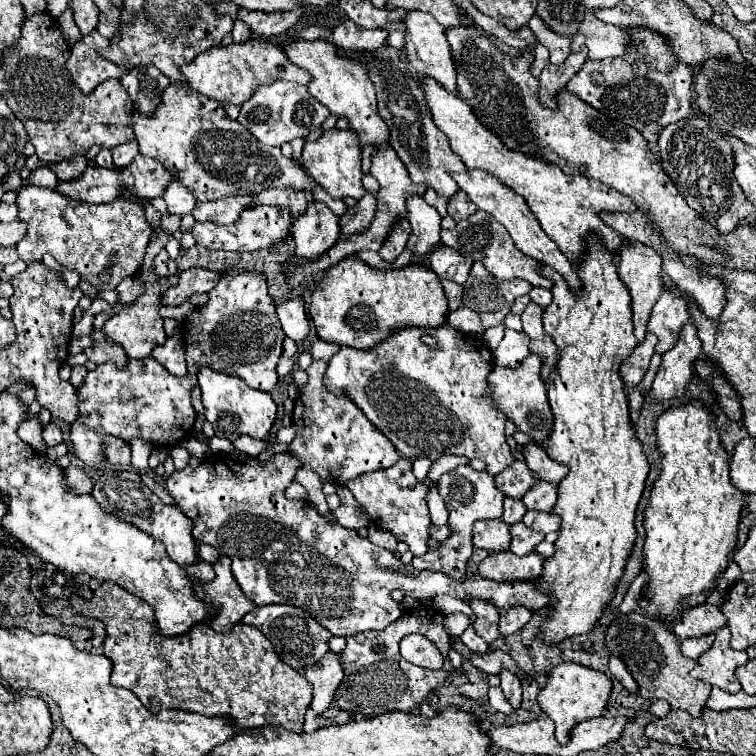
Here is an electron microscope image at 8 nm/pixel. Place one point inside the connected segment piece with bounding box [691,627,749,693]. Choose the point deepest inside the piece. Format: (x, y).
(717, 666)

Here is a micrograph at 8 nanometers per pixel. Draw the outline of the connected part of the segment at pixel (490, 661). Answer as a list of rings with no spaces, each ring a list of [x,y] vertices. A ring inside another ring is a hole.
[[[453,637],[453,649],[455,649],[459,655],[463,655],[467,661],[471,661],[471,665],[475,665],[477,669],[485,671],[487,675],[497,675],[497,673],[505,667],[505,669],[513,671],[515,675],[523,677],[523,671],[521,671],[521,669],[515,665],[515,661],[513,661],[507,653],[503,653],[503,651],[471,653],[471,651],[459,641],[459,637]]]

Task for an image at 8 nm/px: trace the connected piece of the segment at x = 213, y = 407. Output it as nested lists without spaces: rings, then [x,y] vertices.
[[[211,367],[199,369],[199,387],[203,391],[203,407],[205,417],[213,425],[217,437],[225,437],[229,441],[235,441],[239,435],[251,435],[255,439],[267,439],[269,431],[273,427],[277,405],[269,393],[255,391],[247,387],[239,377],[229,377],[225,373],[217,373]]]

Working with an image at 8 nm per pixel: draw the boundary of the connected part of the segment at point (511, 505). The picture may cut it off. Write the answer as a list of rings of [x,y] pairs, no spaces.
[[[505,497],[505,511],[503,511],[503,517],[501,517],[501,519],[503,519],[507,525],[513,525],[513,523],[517,523],[517,521],[523,519],[525,511],[527,511],[527,507],[523,505],[521,499]]]

